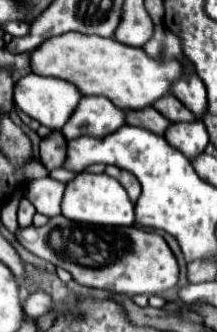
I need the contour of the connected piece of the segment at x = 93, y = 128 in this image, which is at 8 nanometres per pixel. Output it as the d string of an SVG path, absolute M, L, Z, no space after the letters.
M83 97L77 113L61 129L63 137L69 141L85 133L95 137L105 137L125 125L125 111L117 109L105 97Z

